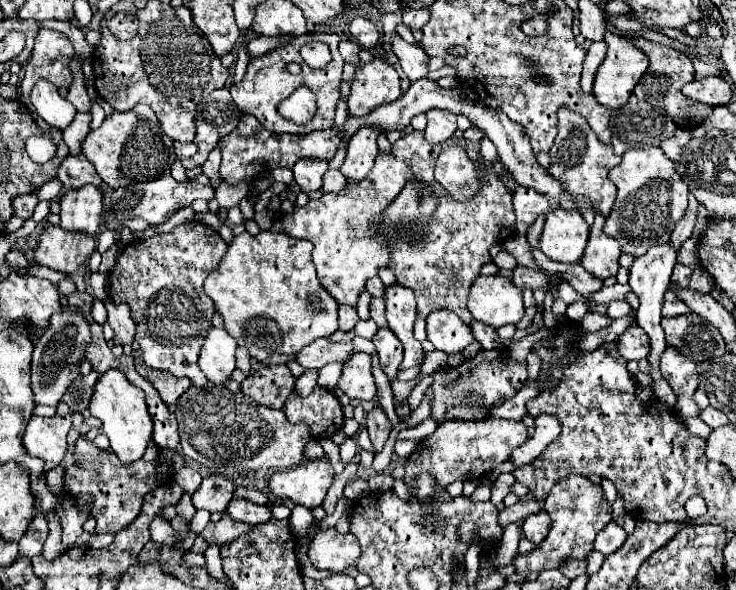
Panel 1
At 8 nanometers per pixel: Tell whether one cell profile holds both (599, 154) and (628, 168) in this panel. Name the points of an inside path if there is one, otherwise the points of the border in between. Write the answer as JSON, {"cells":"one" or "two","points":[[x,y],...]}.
{"cells":"two","points":[[605,219],[611,212],[611,207],[615,202],[617,194],[616,185],[610,180],[609,171],[614,166],[620,164],[621,157]]}

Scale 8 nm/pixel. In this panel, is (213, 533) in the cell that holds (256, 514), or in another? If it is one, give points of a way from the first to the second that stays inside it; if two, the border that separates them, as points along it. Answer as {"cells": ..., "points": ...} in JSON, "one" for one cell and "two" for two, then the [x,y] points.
{"cells":"two","points":[[227,513],[234,520],[246,522],[246,524],[252,524],[252,526],[255,526]]}

